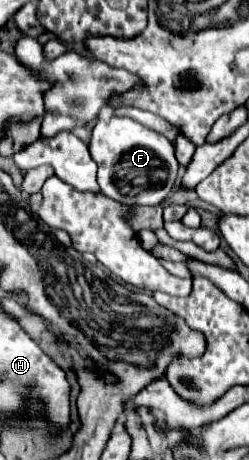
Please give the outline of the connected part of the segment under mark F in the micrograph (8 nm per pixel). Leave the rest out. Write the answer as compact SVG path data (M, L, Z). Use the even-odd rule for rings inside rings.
M104 107L92 131L90 155L98 163L100 193L130 205L160 205L172 191L178 175L178 161L174 145L160 133L132 121L130 117L116 117L112 109Z

